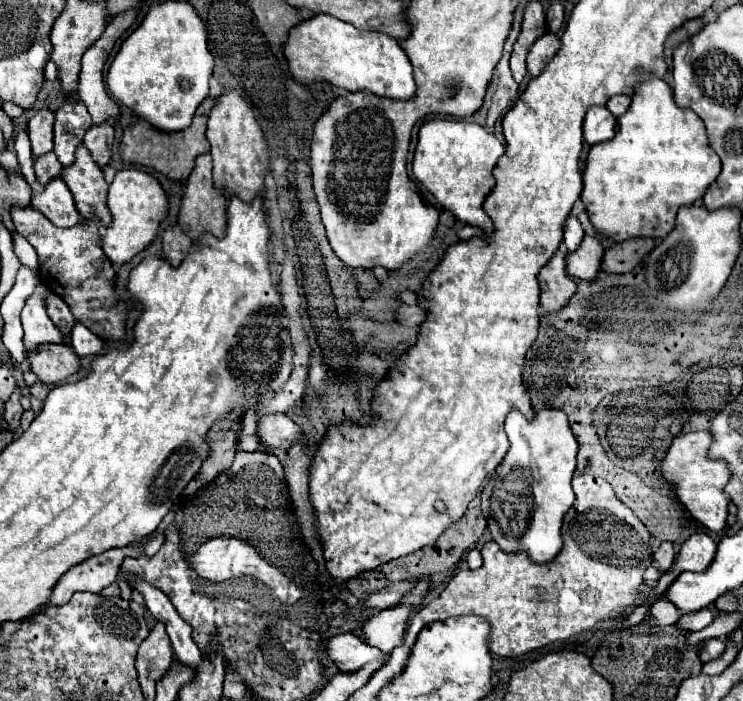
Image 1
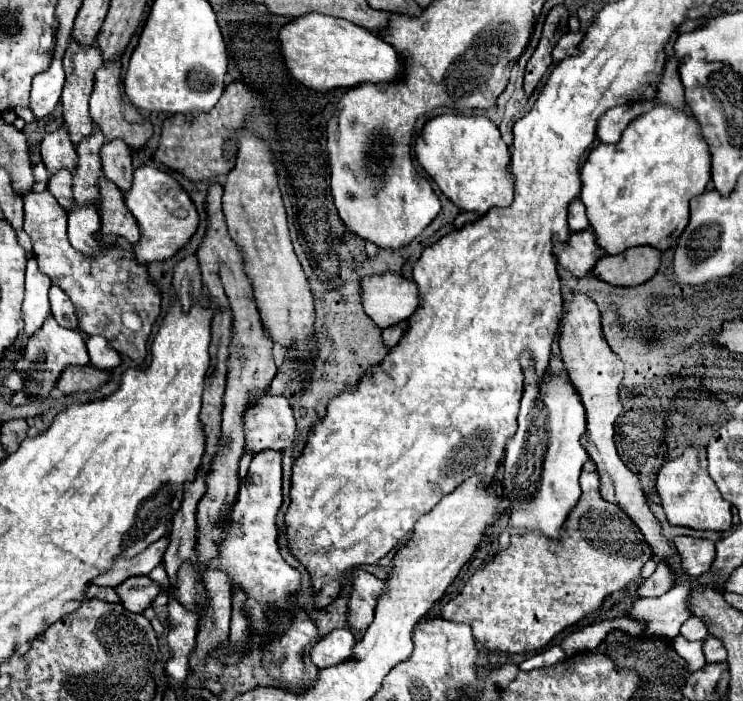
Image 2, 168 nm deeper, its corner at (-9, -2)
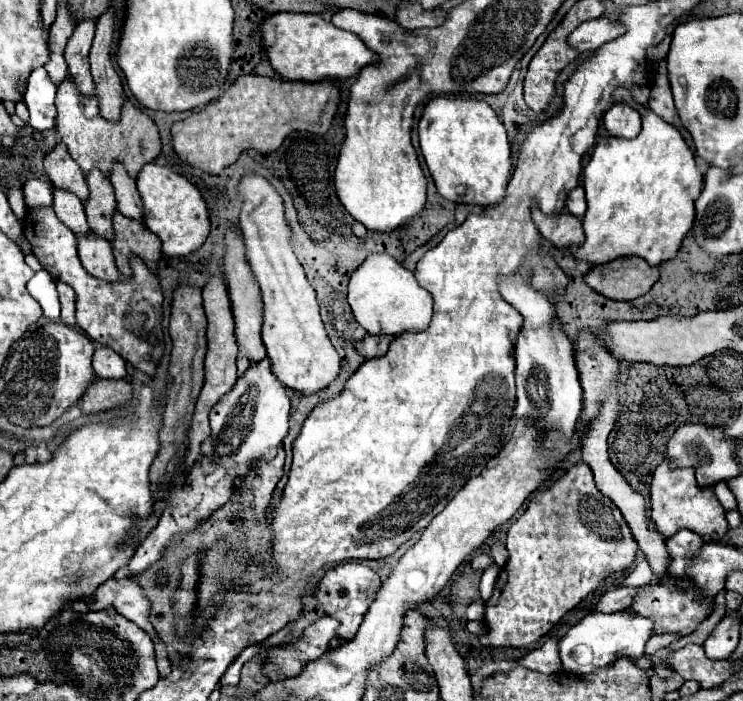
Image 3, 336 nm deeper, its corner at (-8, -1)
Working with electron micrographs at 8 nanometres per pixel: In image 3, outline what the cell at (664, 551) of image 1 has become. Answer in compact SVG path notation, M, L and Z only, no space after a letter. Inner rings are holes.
M616 588L616 590L610 590L606 592L600 602L596 604L594 610L598 612L616 612L616 610L624 610L624 608L630 608L634 596L640 592L642 588Z

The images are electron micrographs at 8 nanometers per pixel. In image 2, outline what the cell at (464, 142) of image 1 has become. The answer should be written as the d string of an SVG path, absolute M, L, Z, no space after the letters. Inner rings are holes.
M441 113L429 119L415 141L415 153L421 167L459 209L485 215L499 203L513 203L515 179L509 173L511 153L497 125L485 115Z

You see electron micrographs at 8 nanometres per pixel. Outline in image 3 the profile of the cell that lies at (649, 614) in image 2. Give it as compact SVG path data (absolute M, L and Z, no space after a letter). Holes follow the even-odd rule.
M630 608L612 614L592 612L586 618L582 618L576 626L572 626L560 640L560 660L568 672L588 674L594 672L596 668L610 664L612 660L616 660L616 656L630 656L630 658L644 656L646 642L652 634L654 634L652 620L634 614Z

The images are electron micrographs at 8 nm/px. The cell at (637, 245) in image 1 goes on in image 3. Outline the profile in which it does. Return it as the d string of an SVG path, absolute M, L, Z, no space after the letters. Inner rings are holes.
M640 256L616 258L606 264L596 264L584 276L590 288L612 300L634 300L646 294L658 278L658 266L650 266Z

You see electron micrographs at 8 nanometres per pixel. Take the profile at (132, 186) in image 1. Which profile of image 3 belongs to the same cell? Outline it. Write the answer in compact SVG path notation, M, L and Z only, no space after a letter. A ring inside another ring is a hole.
M154 162L146 164L138 174L138 192L142 196L144 208L144 224L162 240L162 254L172 256L186 256L200 248L210 232L210 220L206 204L196 186L192 186L184 176L176 174L170 168L158 166Z

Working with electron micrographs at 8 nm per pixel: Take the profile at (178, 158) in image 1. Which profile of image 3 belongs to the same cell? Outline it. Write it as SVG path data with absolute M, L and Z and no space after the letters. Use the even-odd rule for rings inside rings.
M252 74L238 76L236 82L204 110L172 124L172 146L180 160L190 166L208 174L220 174L248 148L266 154L274 152L290 130L308 130L312 134L328 132L338 102L340 90L330 80L310 84L272 80Z

